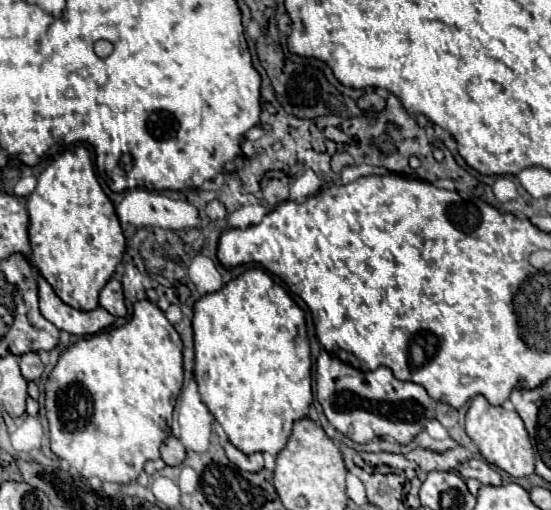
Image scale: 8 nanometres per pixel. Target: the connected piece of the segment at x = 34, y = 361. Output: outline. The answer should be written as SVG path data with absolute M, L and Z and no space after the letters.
M26 353L20 357L20 371L22 371L22 377L30 383L30 381L38 381L42 377L42 371L44 371L44 365L40 361L40 357L36 353Z

